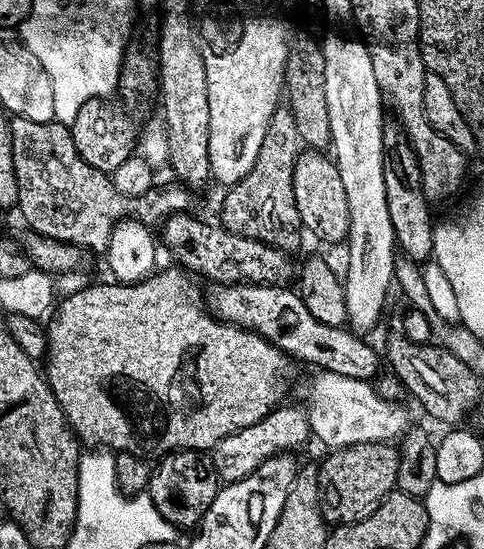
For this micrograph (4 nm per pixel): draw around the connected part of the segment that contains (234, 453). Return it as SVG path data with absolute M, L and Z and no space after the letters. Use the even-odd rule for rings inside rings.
M281 406L262 418L258 426L240 426L225 436L223 442L214 449L216 472L225 485L237 484L250 478L250 474L254 474L270 458L299 453L299 448L312 439L312 423L308 421L307 411L303 407Z

